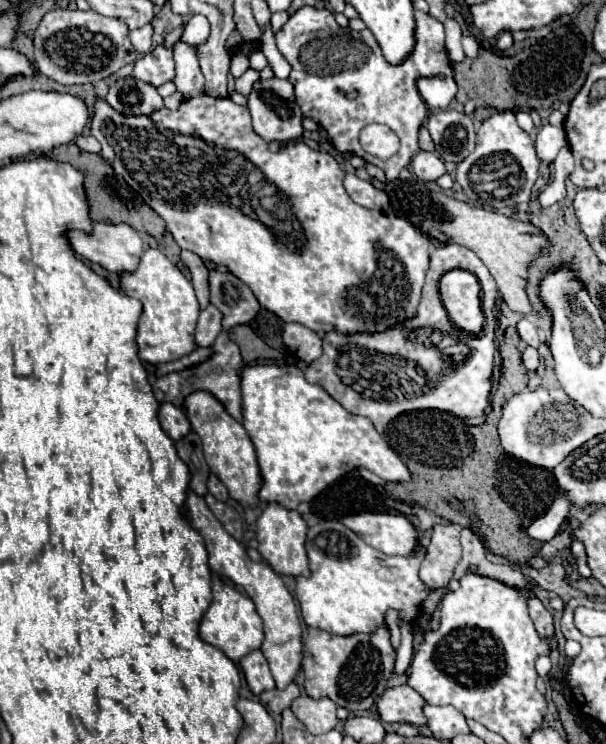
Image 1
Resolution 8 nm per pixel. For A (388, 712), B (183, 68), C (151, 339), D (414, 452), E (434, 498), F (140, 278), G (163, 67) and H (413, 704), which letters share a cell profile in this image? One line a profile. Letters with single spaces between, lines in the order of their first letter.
A H
B
C F
D E
G

